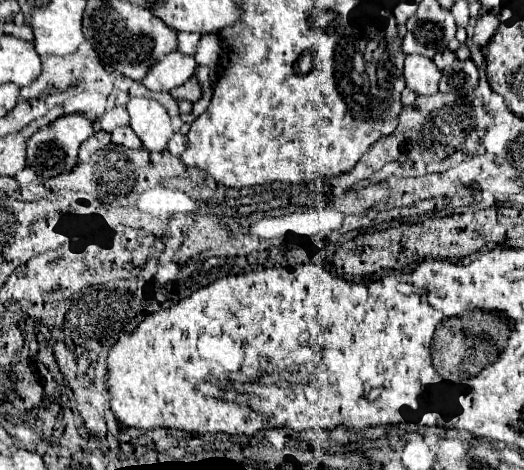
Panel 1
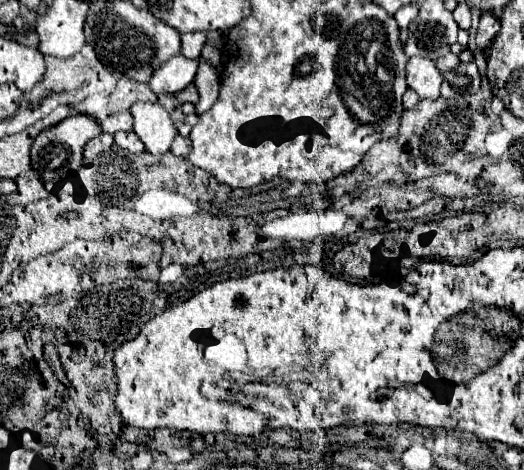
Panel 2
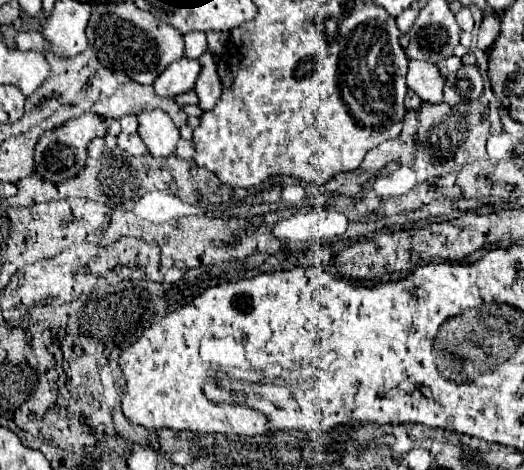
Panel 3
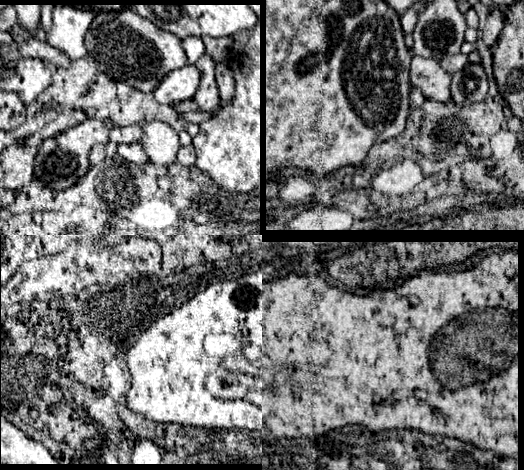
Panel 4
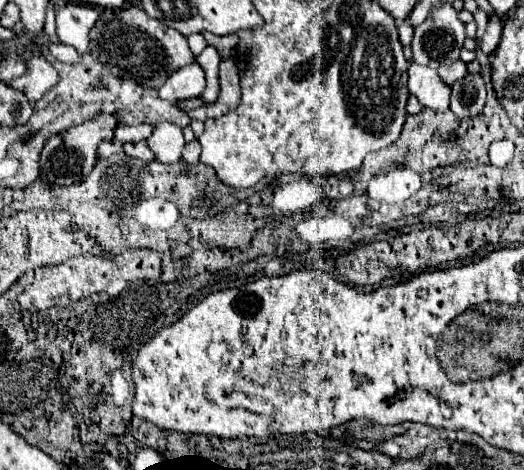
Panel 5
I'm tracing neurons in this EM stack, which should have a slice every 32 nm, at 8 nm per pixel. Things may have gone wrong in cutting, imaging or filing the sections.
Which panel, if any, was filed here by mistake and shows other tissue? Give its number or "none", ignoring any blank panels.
none

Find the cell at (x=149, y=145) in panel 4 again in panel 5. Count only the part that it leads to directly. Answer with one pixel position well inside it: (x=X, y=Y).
(x=167, y=144)

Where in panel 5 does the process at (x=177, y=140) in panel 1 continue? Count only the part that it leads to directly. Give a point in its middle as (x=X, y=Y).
(x=192, y=153)

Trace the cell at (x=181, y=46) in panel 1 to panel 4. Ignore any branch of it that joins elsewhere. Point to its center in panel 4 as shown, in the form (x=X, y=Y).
(x=194, y=48)

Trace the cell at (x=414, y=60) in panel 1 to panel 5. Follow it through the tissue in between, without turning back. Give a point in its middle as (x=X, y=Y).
(x=424, y=83)

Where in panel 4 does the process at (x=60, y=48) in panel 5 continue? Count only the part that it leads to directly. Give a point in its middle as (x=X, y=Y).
(x=32, y=48)

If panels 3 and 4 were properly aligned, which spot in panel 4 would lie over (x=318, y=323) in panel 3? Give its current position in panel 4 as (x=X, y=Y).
(x=311, y=329)

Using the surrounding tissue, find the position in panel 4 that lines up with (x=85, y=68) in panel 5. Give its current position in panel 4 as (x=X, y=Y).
(x=82, y=73)

